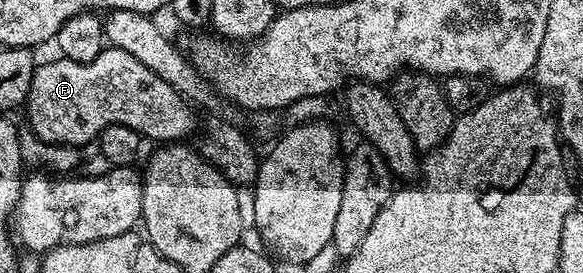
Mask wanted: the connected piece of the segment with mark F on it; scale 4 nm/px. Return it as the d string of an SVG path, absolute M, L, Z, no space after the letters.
M105 47L89 64L55 59L37 63L26 101L26 124L39 140L85 146L110 126L130 126L145 141L184 142L196 128L193 105L126 50Z

